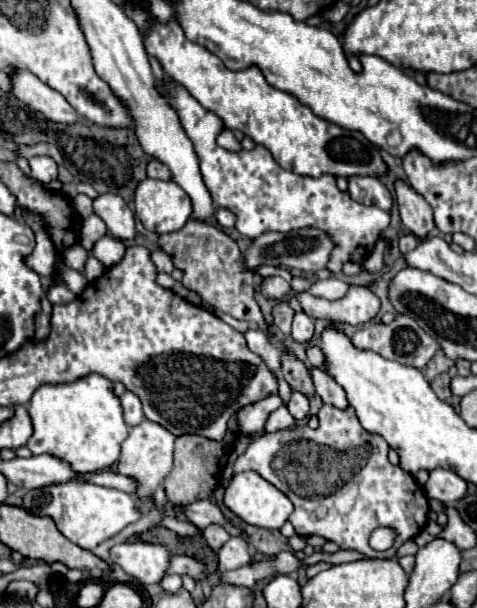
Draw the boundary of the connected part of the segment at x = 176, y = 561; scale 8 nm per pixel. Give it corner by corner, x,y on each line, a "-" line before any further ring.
172,555
166,575
172,575
172,573
178,573
178,575
188,573
196,581
200,581
204,577
204,565
192,557
186,557
186,555

